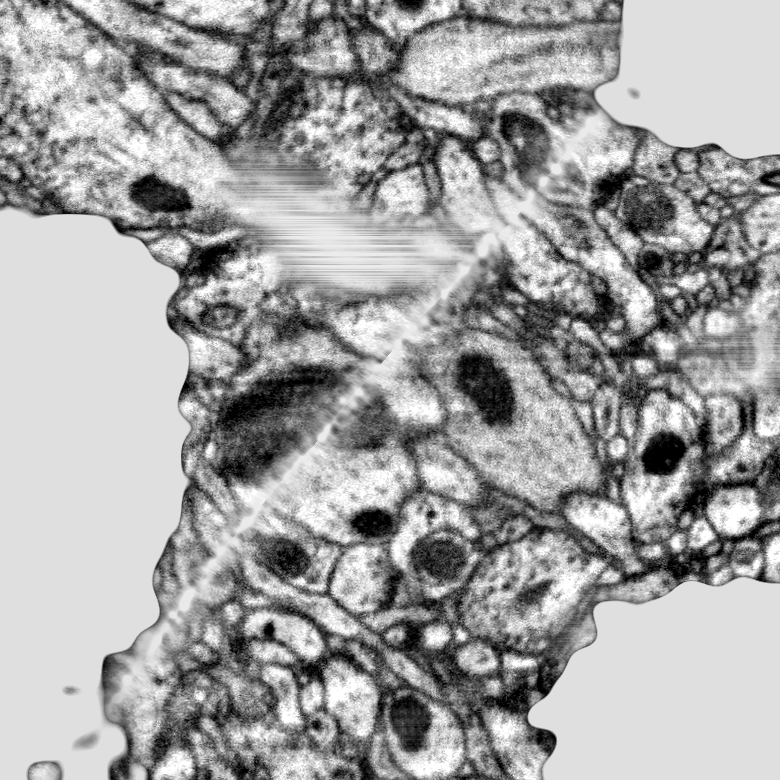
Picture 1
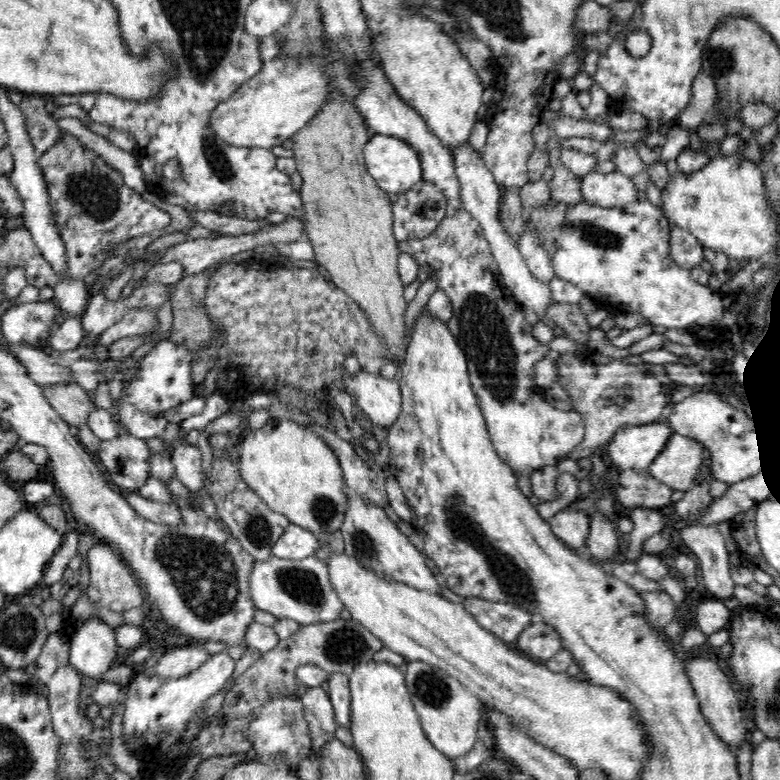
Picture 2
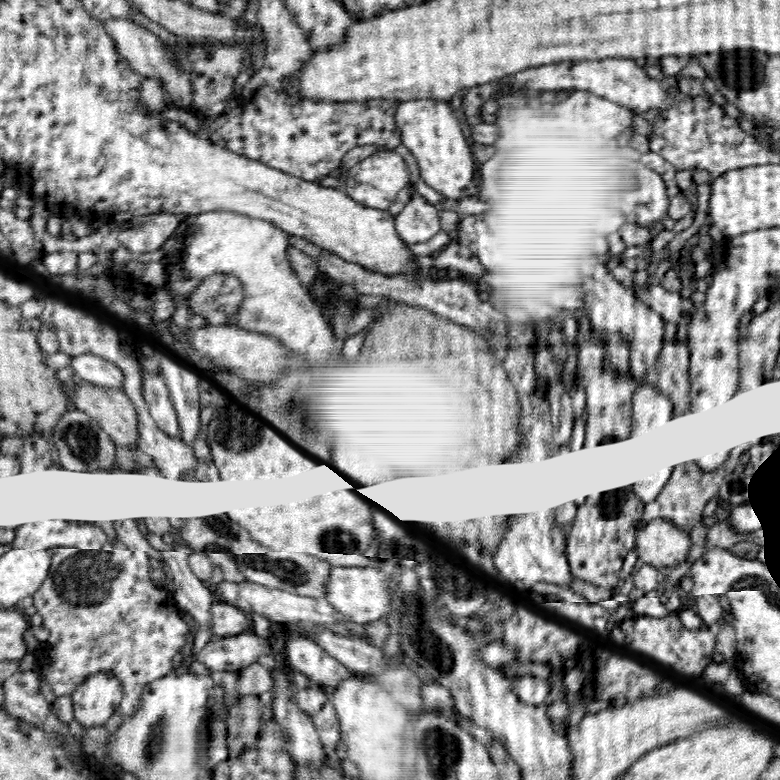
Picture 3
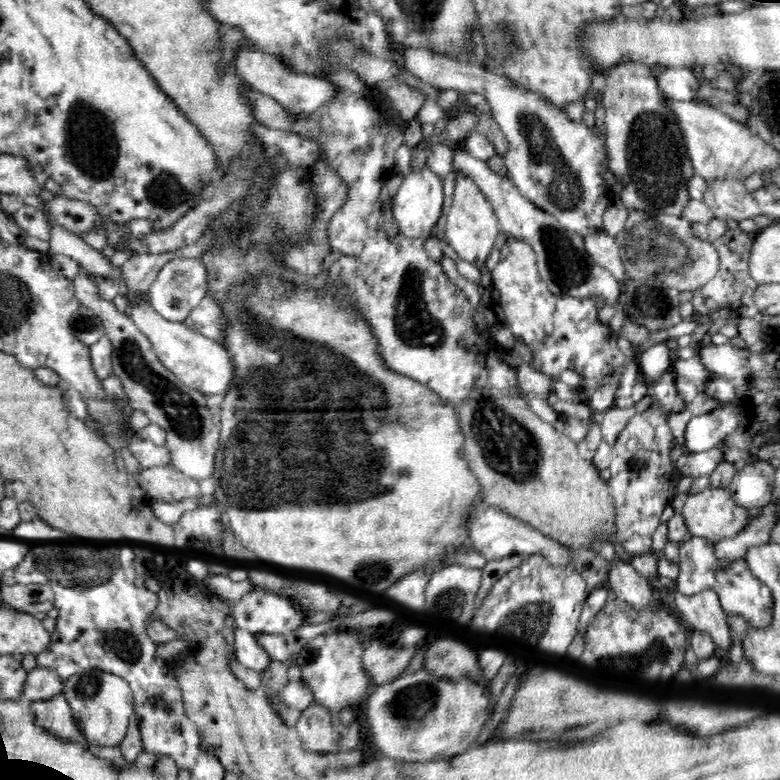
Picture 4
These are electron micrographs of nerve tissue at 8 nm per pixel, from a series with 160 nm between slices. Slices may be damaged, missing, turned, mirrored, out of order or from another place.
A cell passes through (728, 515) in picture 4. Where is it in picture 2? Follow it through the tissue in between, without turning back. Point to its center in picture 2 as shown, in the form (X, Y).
(677, 469)

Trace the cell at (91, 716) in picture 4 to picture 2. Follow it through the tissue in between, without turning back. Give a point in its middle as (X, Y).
(93, 650)

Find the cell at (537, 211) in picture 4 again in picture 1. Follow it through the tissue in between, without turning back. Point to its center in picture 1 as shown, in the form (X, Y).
(573, 231)

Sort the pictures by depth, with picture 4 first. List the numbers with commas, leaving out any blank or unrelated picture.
4, 1, 3, 2

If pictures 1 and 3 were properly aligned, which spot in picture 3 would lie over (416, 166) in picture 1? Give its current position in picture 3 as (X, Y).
(396, 150)

